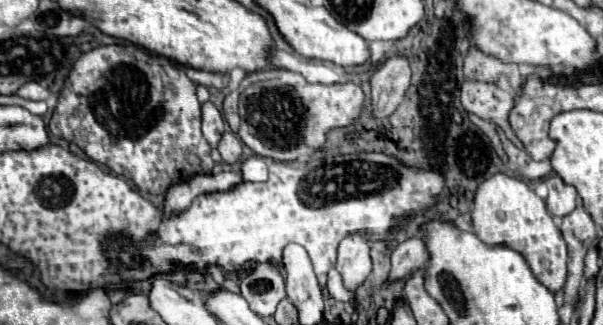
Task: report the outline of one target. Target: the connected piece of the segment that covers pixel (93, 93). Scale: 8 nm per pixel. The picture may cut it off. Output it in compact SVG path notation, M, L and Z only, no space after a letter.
M102 45L80 55L62 87L48 131L54 137L80 147L90 161L102 163L112 173L134 181L142 193L162 195L170 185L188 181L198 173L210 173L214 167L210 145L200 131L196 85L178 65L164 57L154 57L134 45Z

